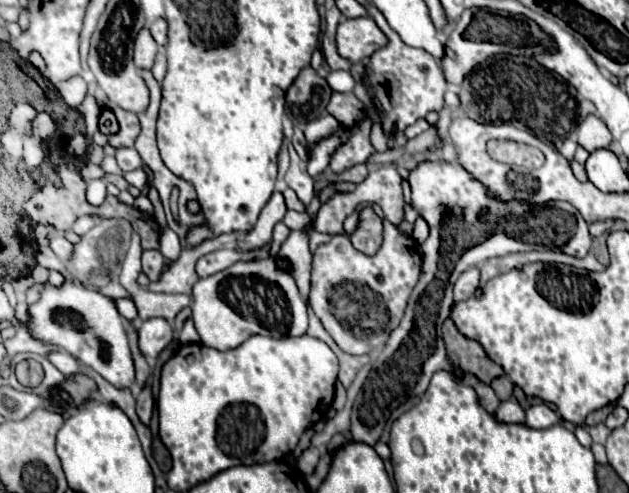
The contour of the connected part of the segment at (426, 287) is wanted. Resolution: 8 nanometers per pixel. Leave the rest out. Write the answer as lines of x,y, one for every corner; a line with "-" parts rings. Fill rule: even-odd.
423,161
409,175
411,201
429,223
429,237
421,245
421,279
415,285
399,327
389,335
385,349
373,361
373,369
359,391
351,413
351,439
375,447
387,423
387,407
399,407
407,397
425,393
431,375
439,369
457,371
445,355
441,325
451,313
453,283
471,265
489,257
503,257
519,251
563,251
573,257
585,257
591,249
591,235
581,213
565,201
527,205
499,203
489,199
485,187
457,163
-
447,219
441,231
441,223
-
445,237
445,239
443,239
-
479,251
479,253
477,253

